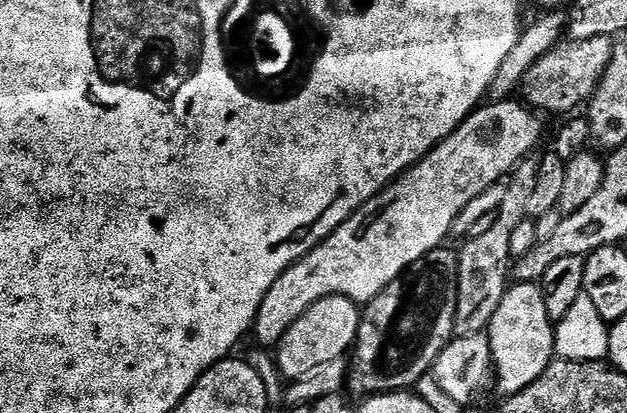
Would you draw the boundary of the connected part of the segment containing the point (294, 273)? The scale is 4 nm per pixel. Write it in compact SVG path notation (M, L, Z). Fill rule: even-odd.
M514 98L495 100L475 108L474 113L432 149L420 163L403 172L367 204L362 204L327 240L320 242L320 246L316 246L284 274L280 274L272 290L268 290L264 302L260 302L252 336L264 347L273 349L282 343L286 331L296 322L300 322L303 314L321 300L330 296L343 296L359 306L365 306L375 300L392 282L402 277L413 264L420 262L420 258L443 247L464 208L490 187L503 183L541 142L542 124L537 120L539 117L525 103L517 104L516 101Z

